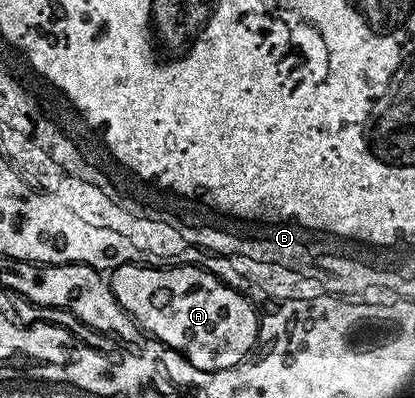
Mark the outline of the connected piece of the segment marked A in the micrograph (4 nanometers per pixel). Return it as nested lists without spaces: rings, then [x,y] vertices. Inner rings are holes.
[[[146,264],[117,266],[116,269],[110,270],[109,284],[119,306],[127,313],[128,317],[143,330],[143,332],[151,334],[152,337],[156,337],[162,345],[169,346],[173,352],[184,357],[190,365],[197,367],[206,373],[219,375],[222,374],[223,370],[229,369],[242,361],[246,361],[249,354],[255,348],[255,342],[259,339],[259,332],[255,330],[255,325],[259,320],[255,317],[251,317],[251,309],[247,309],[248,298],[236,289],[233,290],[232,293],[227,293],[227,289],[223,289],[221,278],[215,277],[213,274],[207,273],[206,271],[203,271],[202,273],[194,272],[193,266],[190,268],[179,265],[174,267],[148,267]]]

